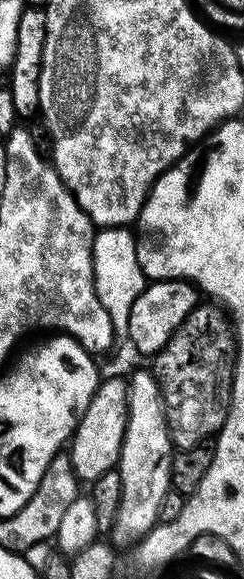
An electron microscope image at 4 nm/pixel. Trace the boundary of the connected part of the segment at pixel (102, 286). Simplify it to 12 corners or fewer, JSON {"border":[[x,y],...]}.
{"border":[[133,229],[93,235],[96,296],[109,325],[128,332],[148,279]]}

